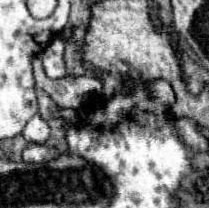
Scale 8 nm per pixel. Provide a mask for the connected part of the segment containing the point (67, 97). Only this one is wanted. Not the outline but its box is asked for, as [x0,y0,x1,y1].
[34,56,102,108]

